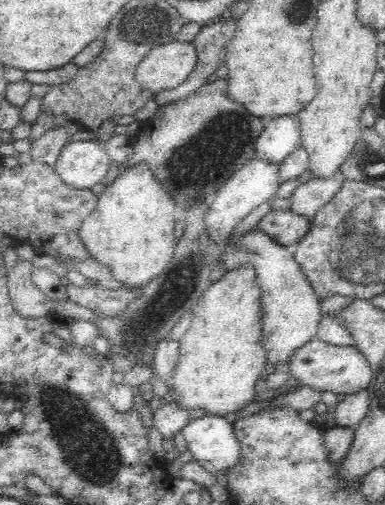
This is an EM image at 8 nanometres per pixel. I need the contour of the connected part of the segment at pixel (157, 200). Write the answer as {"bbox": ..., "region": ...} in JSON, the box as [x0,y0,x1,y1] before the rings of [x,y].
{"bbox":[79,162,178,289],"region":[[[146,162],[124,166],[114,181],[101,191],[96,207],[81,223],[79,237],[91,254],[91,258],[109,267],[113,274],[112,286],[122,289],[141,289],[163,273],[172,260],[177,245],[174,224],[178,211],[174,205],[176,205],[174,199],[168,195],[164,184],[156,180]]]}

